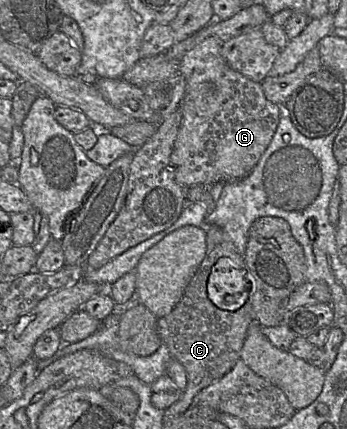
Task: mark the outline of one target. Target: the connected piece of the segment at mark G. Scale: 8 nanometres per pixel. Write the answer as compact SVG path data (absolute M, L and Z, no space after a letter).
M208 37L188 51L179 64L179 73L186 80L186 93L180 106L182 120L170 164L176 182L184 189L195 185L228 183L248 175L268 147L283 113L281 105L267 100L261 83L246 78L227 65L221 55L222 44L216 37Z

